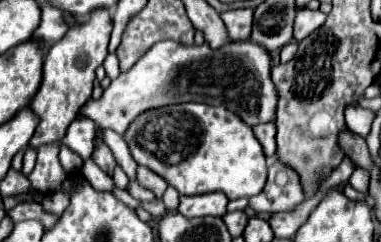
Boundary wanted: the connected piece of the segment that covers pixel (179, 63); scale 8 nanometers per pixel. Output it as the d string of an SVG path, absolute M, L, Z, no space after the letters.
M175 40L157 42L139 62L129 70L111 80L109 88L103 90L99 100L89 100L81 114L93 120L99 128L111 128L117 134L127 130L127 124L141 112L161 108L167 104L201 102L209 106L225 106L235 112L247 126L261 122L273 122L279 102L279 92L271 80L273 58L267 48L251 40L225 42L213 50L207 42L201 46L179 44Z

